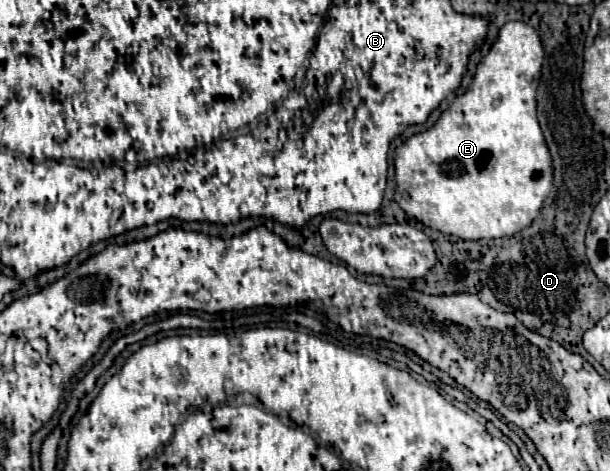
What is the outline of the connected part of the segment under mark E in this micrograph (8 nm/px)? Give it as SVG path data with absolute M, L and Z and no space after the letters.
M507 22L501 30L497 40L493 42L491 50L481 58L481 62L477 64L477 72L473 82L469 84L469 88L455 96L455 100L449 104L449 108L437 118L437 122L425 130L425 132L417 132L411 138L407 138L399 148L395 148L393 152L393 162L395 162L395 202L407 212L409 218L419 220L421 224L439 230L443 234L453 234L457 238L463 240L481 240L481 238L503 238L503 236L513 236L513 232L519 232L521 228L529 226L533 222L533 218L537 216L537 212L541 210L549 188L553 184L553 168L551 168L551 156L549 156L549 148L545 144L545 138L541 134L541 128L537 124L537 106L535 106L535 92L537 92L537 76L541 76L541 60L543 60L543 48L541 48L541 40L537 36L537 32L527 26L525 22Z

